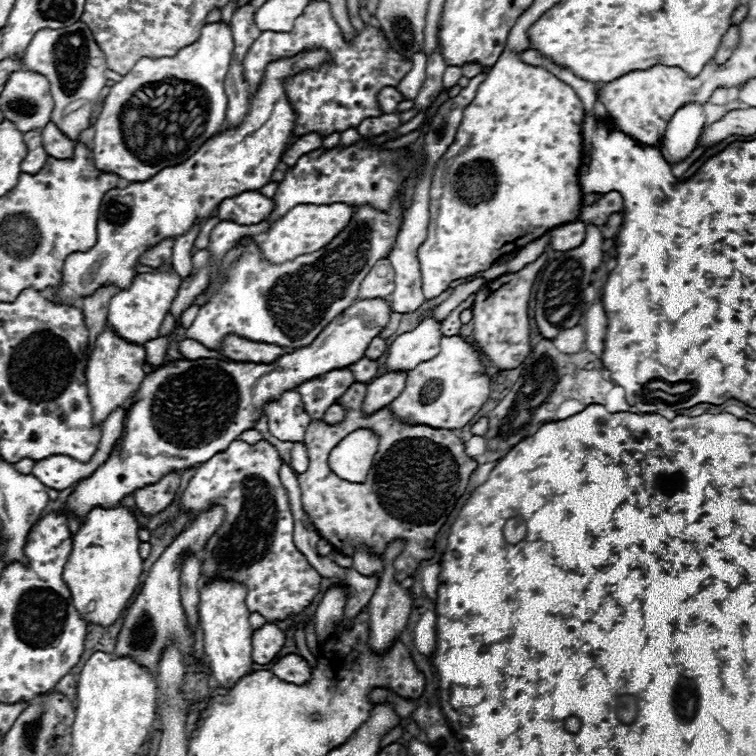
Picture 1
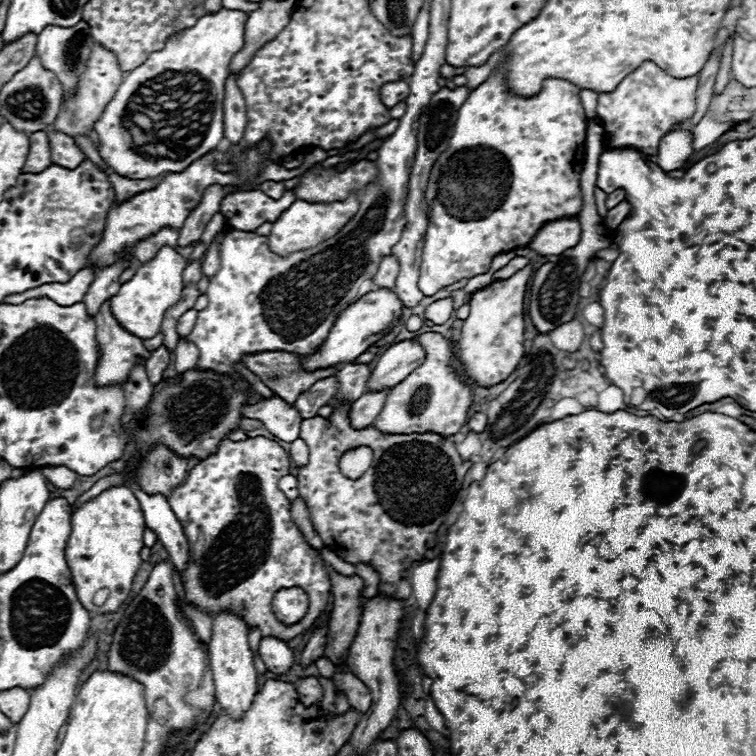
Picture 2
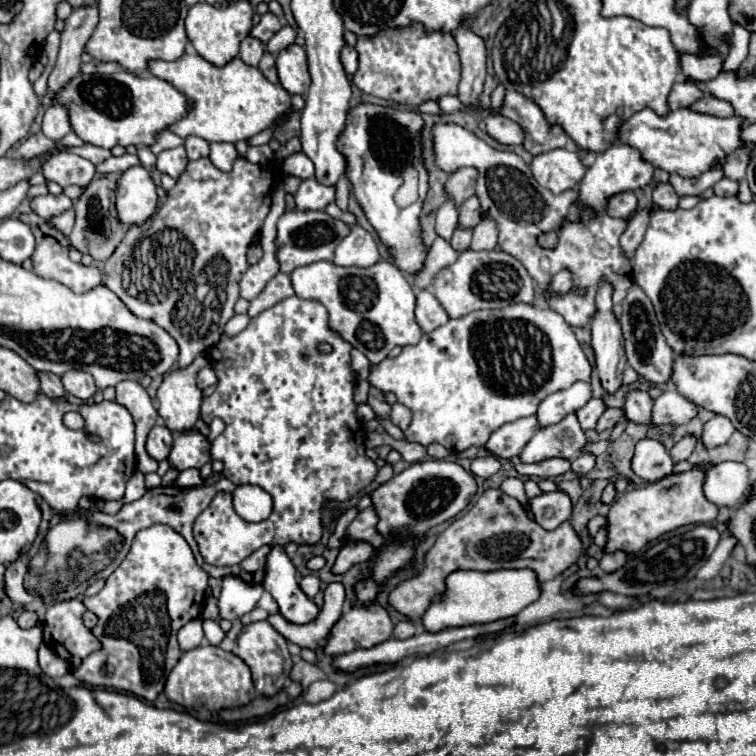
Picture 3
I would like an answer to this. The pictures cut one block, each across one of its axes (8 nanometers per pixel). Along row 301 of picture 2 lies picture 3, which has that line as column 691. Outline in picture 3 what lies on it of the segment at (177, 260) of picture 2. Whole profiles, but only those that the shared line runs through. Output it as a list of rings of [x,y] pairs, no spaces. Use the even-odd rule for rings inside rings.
[[[644,108],[622,124],[618,140],[638,148],[642,158],[652,162],[656,168],[670,174],[676,172],[680,176],[700,176],[700,172],[706,172],[716,164],[724,164],[726,156],[744,146],[740,124],[744,124],[744,120],[736,120],[736,116],[716,118],[680,108],[670,112],[666,118],[660,118],[650,108]]]

